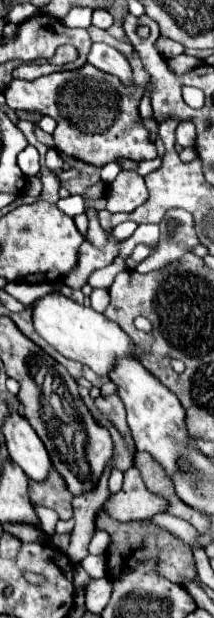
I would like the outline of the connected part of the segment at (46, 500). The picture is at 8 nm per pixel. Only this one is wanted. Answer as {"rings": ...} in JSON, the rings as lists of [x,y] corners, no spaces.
{"rings":[[[51,471],[49,479],[45,483],[29,481],[29,495],[31,495],[33,505],[51,507],[59,513],[60,519],[69,519],[69,505],[71,505],[74,496],[69,493],[65,479],[57,471]]]}

